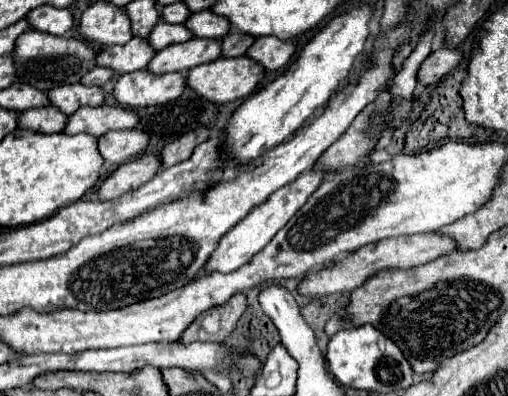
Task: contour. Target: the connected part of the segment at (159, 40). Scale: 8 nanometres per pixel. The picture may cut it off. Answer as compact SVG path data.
M161 22L153 28L153 32L149 36L149 42L155 50L161 50L161 48L167 48L171 44L185 42L185 40L191 40L191 38L193 38L193 34L189 34L189 30L183 24Z

